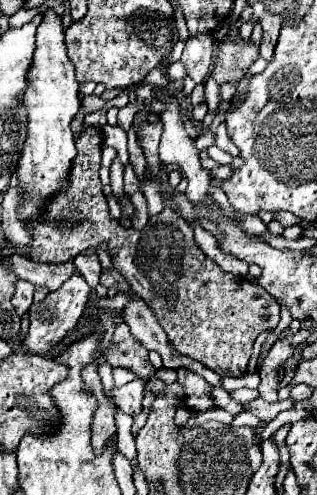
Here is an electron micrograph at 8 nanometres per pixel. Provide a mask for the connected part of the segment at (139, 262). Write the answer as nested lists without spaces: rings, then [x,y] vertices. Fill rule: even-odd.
[[[89,125],[77,139],[77,157],[69,169],[67,189],[53,195],[43,213],[25,225],[33,239],[29,257],[37,263],[65,263],[83,249],[97,249],[99,243],[107,241],[115,269],[125,277],[133,293],[153,309],[177,353],[201,361],[219,375],[243,375],[257,335],[277,327],[279,303],[259,283],[251,283],[215,265],[197,247],[193,227],[177,209],[165,207],[141,231],[125,231],[113,221],[99,179],[101,149],[103,131]]]

